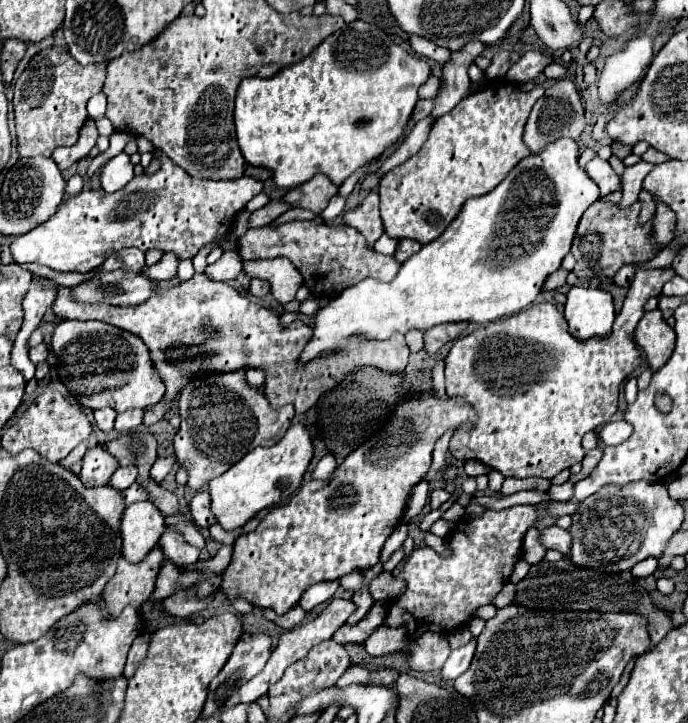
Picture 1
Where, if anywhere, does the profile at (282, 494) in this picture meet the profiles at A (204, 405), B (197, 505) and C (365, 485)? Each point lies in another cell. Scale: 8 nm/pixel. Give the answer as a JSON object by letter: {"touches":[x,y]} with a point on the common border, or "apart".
{"A":{"touches":[246,454]},"B":{"touches":[209,505]},"C":{"touches":[284,502]}}

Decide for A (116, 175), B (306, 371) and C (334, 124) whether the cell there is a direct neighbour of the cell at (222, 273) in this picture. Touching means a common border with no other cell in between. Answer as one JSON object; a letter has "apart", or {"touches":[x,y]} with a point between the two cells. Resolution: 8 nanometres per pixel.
{"A":"apart","B":{"touches":[217,280]},"C":"apart"}

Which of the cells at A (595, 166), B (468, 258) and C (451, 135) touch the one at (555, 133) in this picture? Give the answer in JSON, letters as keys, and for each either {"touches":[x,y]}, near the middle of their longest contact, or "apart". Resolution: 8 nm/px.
{"A":"apart","B":{"touches":[555,140]},"C":{"touches":[527,121]}}

